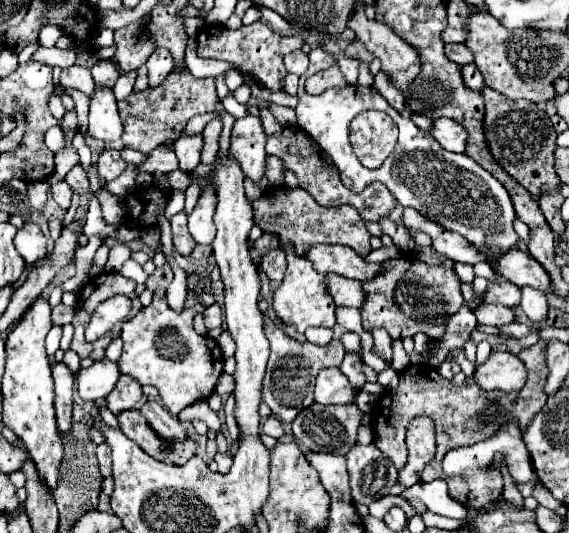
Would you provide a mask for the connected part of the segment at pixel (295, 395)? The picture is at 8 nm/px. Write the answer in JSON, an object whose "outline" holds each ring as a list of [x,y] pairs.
{"outline":[[[264,316],[264,334],[270,342],[270,362],[262,386],[262,398],[266,400],[266,404],[278,420],[292,422],[304,408],[308,408],[314,402],[314,380],[318,376],[318,370],[330,364],[338,366],[338,358],[342,360],[342,356],[330,356],[326,346],[314,346],[310,342],[302,344],[288,338],[282,332],[282,328],[268,316]]]}

